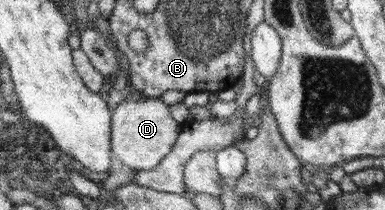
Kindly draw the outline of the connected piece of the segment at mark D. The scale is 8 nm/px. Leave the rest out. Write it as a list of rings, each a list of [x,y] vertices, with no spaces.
[[[133,98],[122,100],[112,111],[111,150],[113,157],[120,159],[131,169],[154,169],[171,152],[176,143],[180,126],[170,115],[168,105],[158,98]]]

